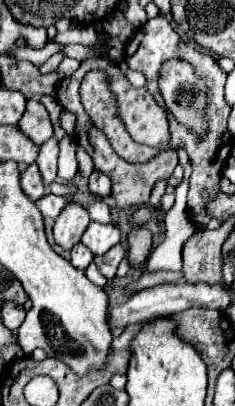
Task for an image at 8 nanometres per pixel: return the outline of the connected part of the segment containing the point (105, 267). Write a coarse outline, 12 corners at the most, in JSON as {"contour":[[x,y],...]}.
{"contour":[[122,245],[96,257],[100,273],[114,279],[116,269],[126,257]]}

